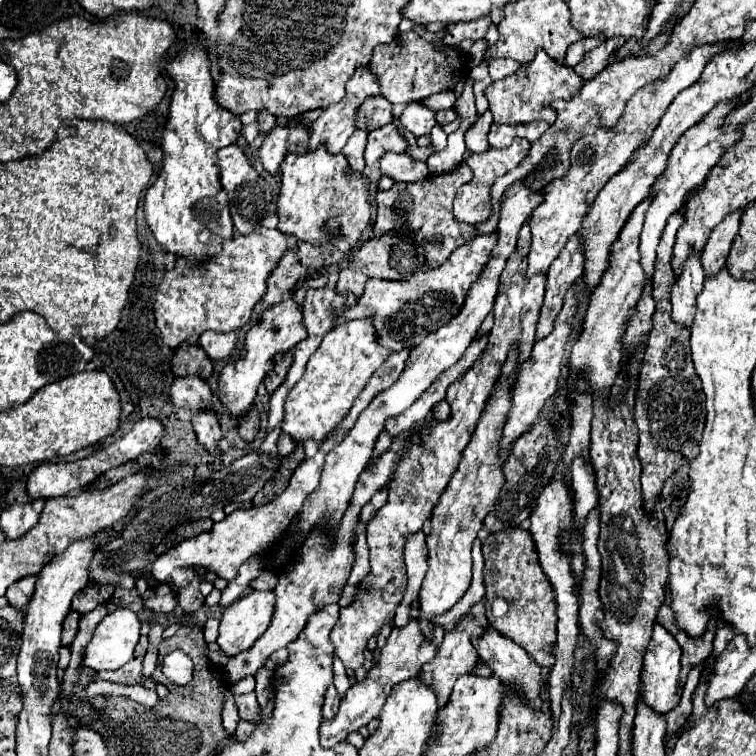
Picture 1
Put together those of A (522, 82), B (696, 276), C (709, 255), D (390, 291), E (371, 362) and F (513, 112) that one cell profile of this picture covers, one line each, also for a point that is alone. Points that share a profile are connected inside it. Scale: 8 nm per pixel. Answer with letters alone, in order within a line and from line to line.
A F
B
C
D
E

